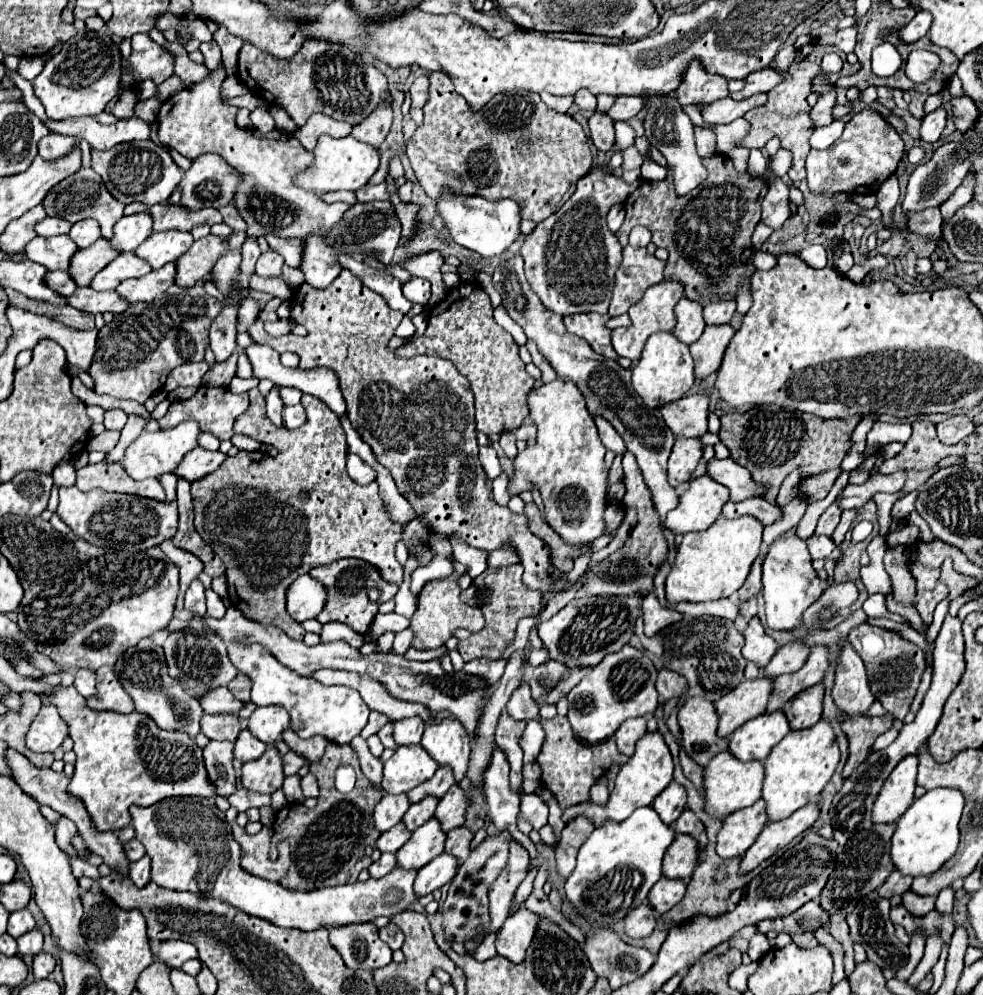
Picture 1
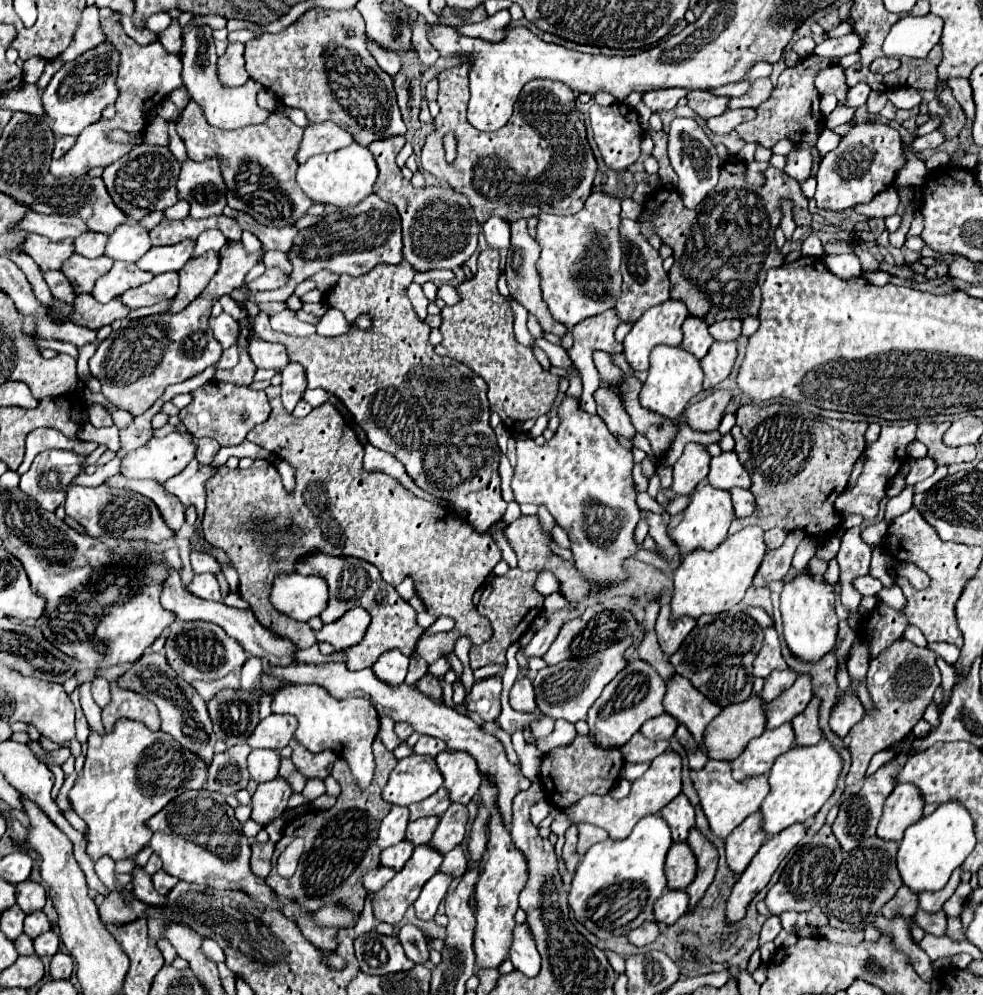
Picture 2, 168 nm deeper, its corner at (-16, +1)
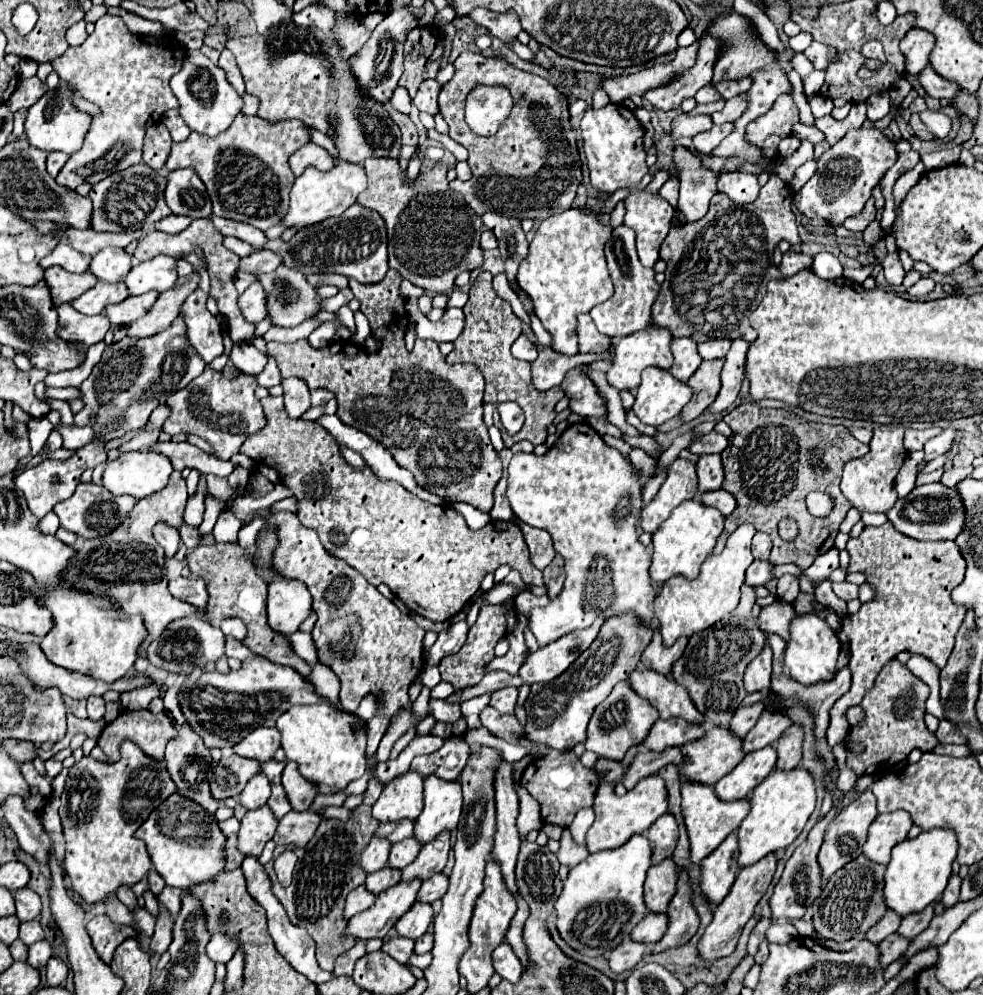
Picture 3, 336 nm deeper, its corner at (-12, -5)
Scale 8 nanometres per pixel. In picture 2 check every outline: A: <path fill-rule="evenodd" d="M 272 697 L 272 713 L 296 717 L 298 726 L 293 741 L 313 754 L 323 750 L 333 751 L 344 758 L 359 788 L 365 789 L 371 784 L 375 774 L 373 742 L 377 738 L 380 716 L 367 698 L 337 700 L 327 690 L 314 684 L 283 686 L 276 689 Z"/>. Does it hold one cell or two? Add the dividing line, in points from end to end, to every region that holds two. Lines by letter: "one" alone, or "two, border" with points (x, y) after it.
A: one

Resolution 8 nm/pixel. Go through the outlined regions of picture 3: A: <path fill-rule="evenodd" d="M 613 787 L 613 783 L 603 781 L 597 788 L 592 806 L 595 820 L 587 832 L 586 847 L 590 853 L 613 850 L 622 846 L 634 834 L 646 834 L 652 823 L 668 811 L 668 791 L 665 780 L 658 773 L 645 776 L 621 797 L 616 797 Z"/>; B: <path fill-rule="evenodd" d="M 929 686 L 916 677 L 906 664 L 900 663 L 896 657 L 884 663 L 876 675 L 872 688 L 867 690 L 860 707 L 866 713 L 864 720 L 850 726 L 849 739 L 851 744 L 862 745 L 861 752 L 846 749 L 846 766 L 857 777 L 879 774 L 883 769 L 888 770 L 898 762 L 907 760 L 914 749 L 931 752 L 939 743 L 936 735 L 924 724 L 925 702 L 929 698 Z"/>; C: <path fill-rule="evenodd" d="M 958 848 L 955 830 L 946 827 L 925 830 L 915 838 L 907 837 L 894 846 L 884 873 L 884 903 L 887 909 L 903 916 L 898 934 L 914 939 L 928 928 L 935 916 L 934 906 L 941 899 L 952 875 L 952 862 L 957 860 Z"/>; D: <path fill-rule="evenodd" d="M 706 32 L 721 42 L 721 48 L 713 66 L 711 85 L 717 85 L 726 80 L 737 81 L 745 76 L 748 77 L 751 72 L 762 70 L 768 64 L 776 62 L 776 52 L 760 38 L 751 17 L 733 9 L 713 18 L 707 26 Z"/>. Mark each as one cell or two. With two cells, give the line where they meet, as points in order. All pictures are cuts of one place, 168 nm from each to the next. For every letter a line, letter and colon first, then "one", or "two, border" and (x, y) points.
A: one
B: one
C: two, border (936, 901), (930, 902), (920, 911), (909, 913), (903, 917)
D: one

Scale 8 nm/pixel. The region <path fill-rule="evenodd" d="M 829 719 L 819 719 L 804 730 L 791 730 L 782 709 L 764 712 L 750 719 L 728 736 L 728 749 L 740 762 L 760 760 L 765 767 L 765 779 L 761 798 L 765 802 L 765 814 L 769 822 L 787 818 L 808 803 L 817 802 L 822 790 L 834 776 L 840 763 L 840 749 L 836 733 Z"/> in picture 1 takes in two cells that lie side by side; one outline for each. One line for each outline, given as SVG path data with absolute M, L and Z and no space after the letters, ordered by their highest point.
M782 709L764 712L750 719L728 736L728 749L740 762L760 760L764 762L773 747L790 734L788 718Z
M820 718L810 728L791 730L764 760L765 779L761 798L764 799L769 822L787 818L808 803L817 802L822 790L834 776L841 754L836 743L836 733L830 724L829 719Z

